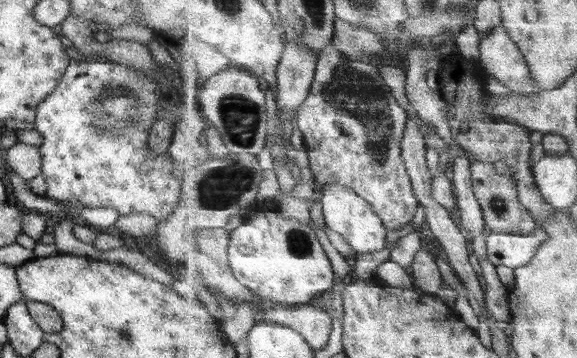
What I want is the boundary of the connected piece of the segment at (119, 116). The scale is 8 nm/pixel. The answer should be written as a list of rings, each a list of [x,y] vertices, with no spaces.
[[[84,58],[78,61],[71,60],[65,71],[61,74],[60,80],[57,82],[53,92],[49,93],[36,106],[33,126],[35,126],[35,132],[41,135],[42,144],[38,147],[38,150],[41,156],[40,175],[46,184],[46,191],[43,195],[48,200],[78,202],[81,207],[85,208],[112,208],[117,212],[118,216],[144,212],[152,216],[158,224],[175,210],[176,204],[180,199],[180,184],[182,181],[181,167],[172,163],[165,153],[159,154],[159,156],[151,156],[149,150],[147,150],[149,128],[159,118],[158,109],[160,108],[160,101],[163,101],[163,98],[167,95],[163,90],[163,86],[155,82],[151,77],[145,77],[139,71],[133,71],[132,68],[123,65],[107,60],[105,62]]]

